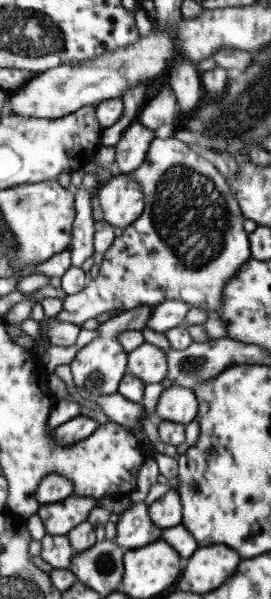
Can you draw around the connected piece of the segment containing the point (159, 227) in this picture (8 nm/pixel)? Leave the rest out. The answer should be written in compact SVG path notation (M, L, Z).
M174 137L167 138L166 140L161 140L161 138L154 138L149 144L147 153L143 162L135 168L131 173L127 173L130 178L133 178L143 191L143 210L142 213L133 221L129 226L126 226L120 236L117 236L109 248L106 249L104 253L104 258L98 267L98 274L95 278L90 279L86 282L79 292L75 294L65 295L65 299L62 301L61 310L55 314L53 317L45 317L39 321L39 336L44 341L43 345L38 345L37 340L34 340L35 344L30 350L37 353L37 356L43 356L45 349L49 347L49 340L47 340L47 332L45 332L45 325L47 325L47 319L57 319L60 321L70 322L76 324L78 327L82 324L84 320L89 320L89 318L95 318L97 314L105 314L105 312L113 312L113 310L131 310L137 308L137 306L149 306L153 308L158 304L161 304L165 299L177 299L179 302L185 302L190 308L200 308L209 312L210 316L216 316L219 306L221 306L221 290L223 285L227 281L227 278L231 278L231 274L235 274L235 270L239 270L239 266L243 264L247 259L250 258L250 253L248 250L248 239L247 233L242 228L242 220L244 217L240 213L237 201L232 195L232 192L228 188L224 177L219 174L213 165L212 159L206 155L198 153L198 151L193 148L179 142Z

